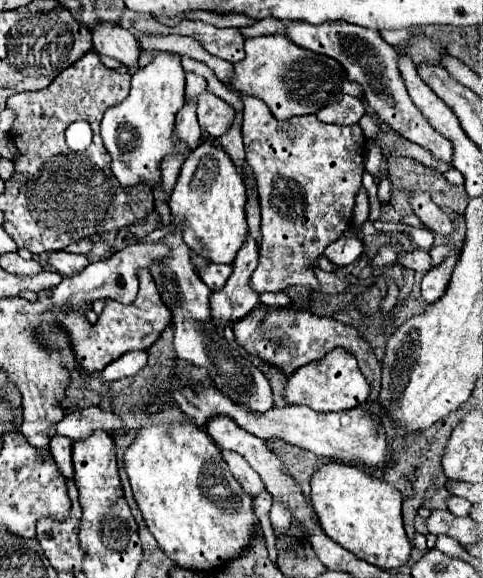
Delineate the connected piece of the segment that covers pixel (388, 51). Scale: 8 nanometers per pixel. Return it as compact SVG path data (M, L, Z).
M291 20L291 22L287 22L285 36L301 48L307 48L311 52L325 54L325 56L339 60L347 68L349 80L359 82L363 86L365 100L377 112L379 120L387 122L393 130L403 134L407 140L427 148L439 160L451 162L451 144L447 144L447 140L443 140L443 136L439 136L427 124L427 120L423 120L423 116L419 116L419 110L415 108L415 104L411 104L403 78L399 76L399 70L395 68L395 50L381 38L381 34L377 30L369 30L369 28L349 24L343 20L323 22L323 24Z

